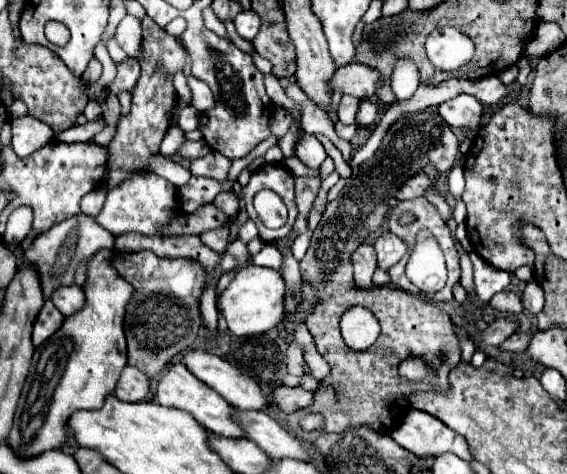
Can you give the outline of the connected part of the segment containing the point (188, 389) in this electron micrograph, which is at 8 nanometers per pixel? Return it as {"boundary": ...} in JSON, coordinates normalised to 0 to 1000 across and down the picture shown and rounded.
{"boundary":[[[316,762],[298,766],[291,774],[291,783],[284,787],[284,795],[277,804],[277,850],[333,867],[365,909],[376,909],[383,918],[429,922],[429,909],[422,905],[422,897],[411,897],[411,888],[404,884],[407,854],[386,829],[379,829],[369,812],[358,812],[358,804],[351,804],[344,791],[337,791],[330,783],[330,774],[323,766],[316,766]]]}

